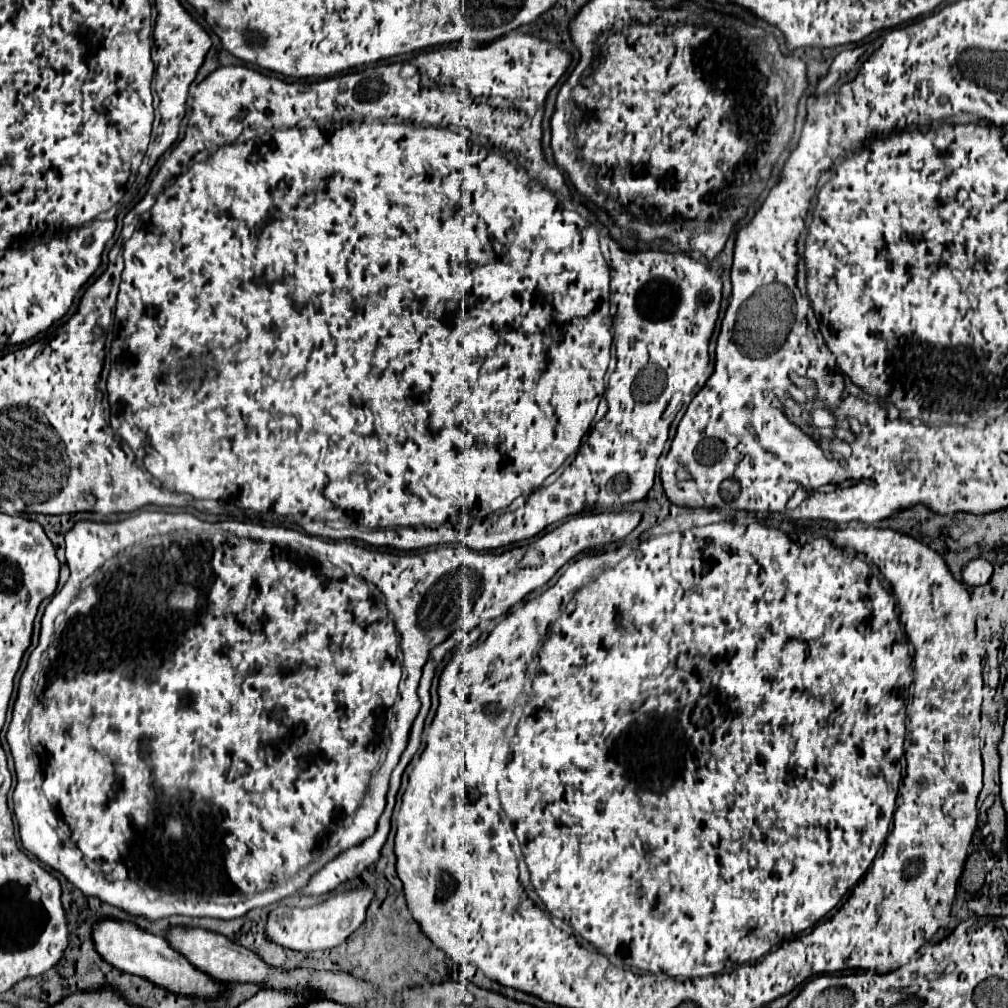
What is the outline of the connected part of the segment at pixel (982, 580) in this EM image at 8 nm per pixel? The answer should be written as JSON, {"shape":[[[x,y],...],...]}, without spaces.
{"shape":[[[984,558],[970,560],[962,570],[962,582],[968,586],[982,586],[990,580],[990,576],[992,576],[992,564]]]}

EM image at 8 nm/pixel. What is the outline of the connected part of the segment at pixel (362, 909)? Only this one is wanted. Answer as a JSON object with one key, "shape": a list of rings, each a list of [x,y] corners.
{"shape":[[[350,890],[330,896],[326,902],[316,904],[312,908],[290,908],[290,906],[276,906],[268,912],[268,920],[264,926],[266,940],[296,952],[314,952],[326,950],[342,944],[366,918],[366,908],[372,902],[372,890]]]}

